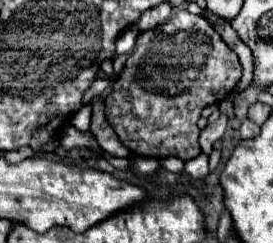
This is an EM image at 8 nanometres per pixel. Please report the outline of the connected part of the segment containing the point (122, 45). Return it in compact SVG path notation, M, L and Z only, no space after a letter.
M131 26L125 32L123 32L116 43L116 55L122 55L130 53L135 44L139 31L136 26Z

